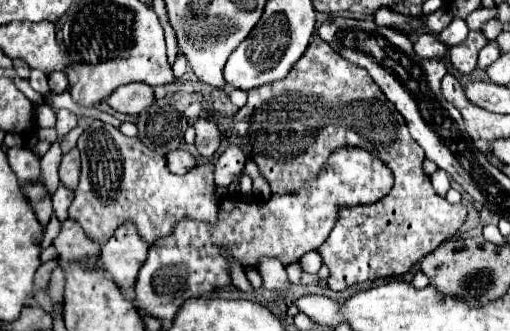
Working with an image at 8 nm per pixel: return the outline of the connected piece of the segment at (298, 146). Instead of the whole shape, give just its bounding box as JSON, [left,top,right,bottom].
[234,35,466,291]

